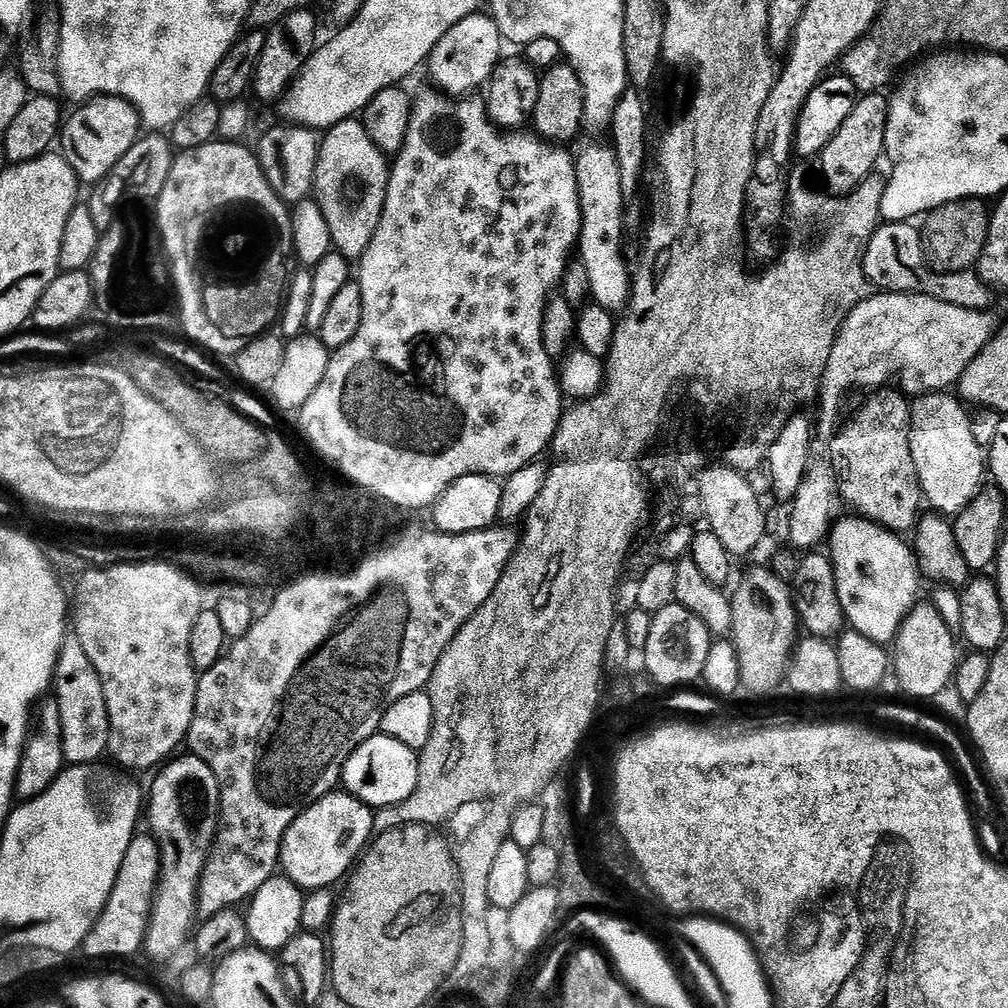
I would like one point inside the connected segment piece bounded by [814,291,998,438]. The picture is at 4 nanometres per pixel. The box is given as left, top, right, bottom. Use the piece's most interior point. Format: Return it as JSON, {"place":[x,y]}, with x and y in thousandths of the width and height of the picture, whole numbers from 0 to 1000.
{"place":[894,338]}

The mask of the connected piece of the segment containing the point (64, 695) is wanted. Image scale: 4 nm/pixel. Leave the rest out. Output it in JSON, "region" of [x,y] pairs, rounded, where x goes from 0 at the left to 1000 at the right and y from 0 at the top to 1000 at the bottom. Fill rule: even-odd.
{"region":[[[73,633],[63,635],[58,653],[54,690],[56,687],[55,705],[60,711],[62,732],[63,733],[63,753],[68,759],[94,759],[108,745],[111,737],[111,716],[105,702],[105,688],[101,685],[101,673],[93,665],[93,657],[85,653],[81,637]]]}

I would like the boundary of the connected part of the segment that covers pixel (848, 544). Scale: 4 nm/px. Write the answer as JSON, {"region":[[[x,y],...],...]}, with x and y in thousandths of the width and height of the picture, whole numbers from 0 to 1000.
{"region":[[[848,510],[828,517],[819,535],[819,548],[825,557],[838,616],[844,626],[859,629],[863,637],[881,641],[893,628],[897,614],[911,598],[915,570],[907,548],[888,528],[864,520]]]}

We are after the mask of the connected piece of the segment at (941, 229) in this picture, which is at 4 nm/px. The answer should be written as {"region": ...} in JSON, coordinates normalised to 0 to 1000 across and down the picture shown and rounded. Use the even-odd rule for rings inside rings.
{"region":[[[975,197],[948,198],[920,211],[916,219],[915,249],[926,270],[959,270],[972,261],[972,253],[978,244],[982,206]]]}

